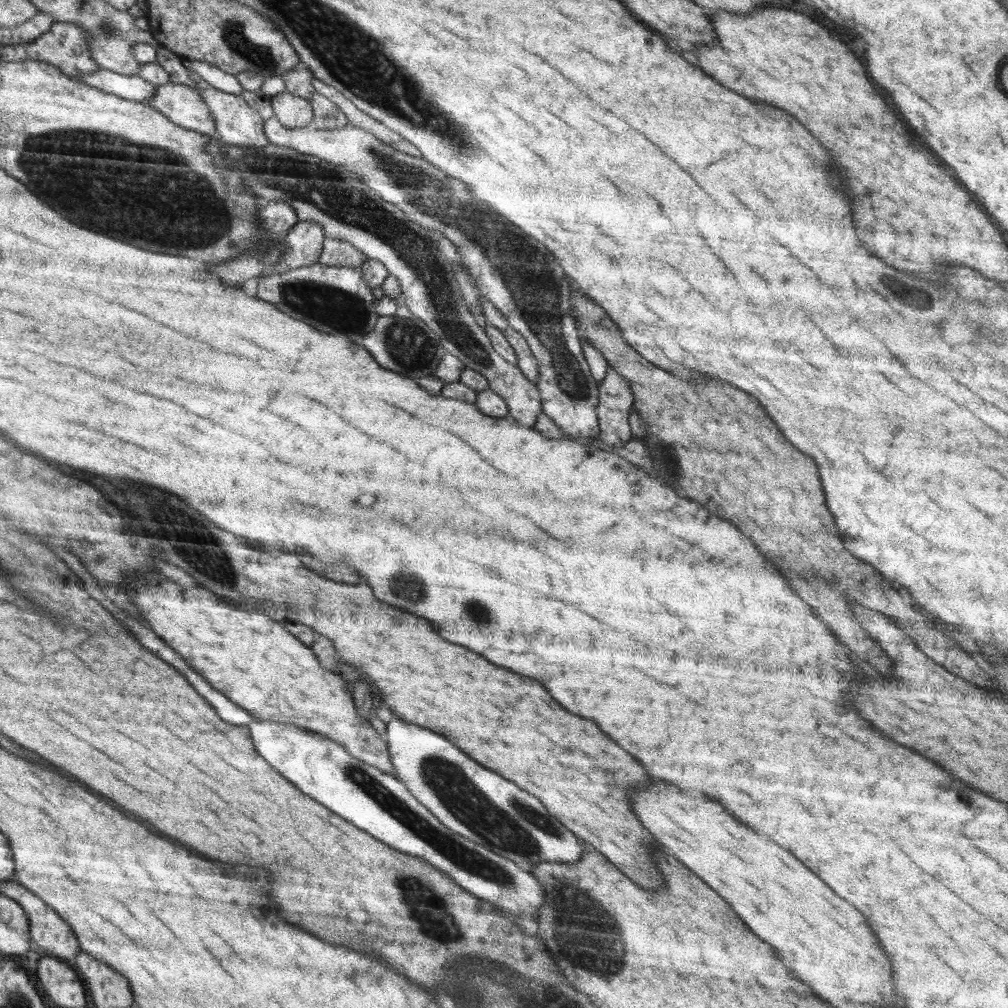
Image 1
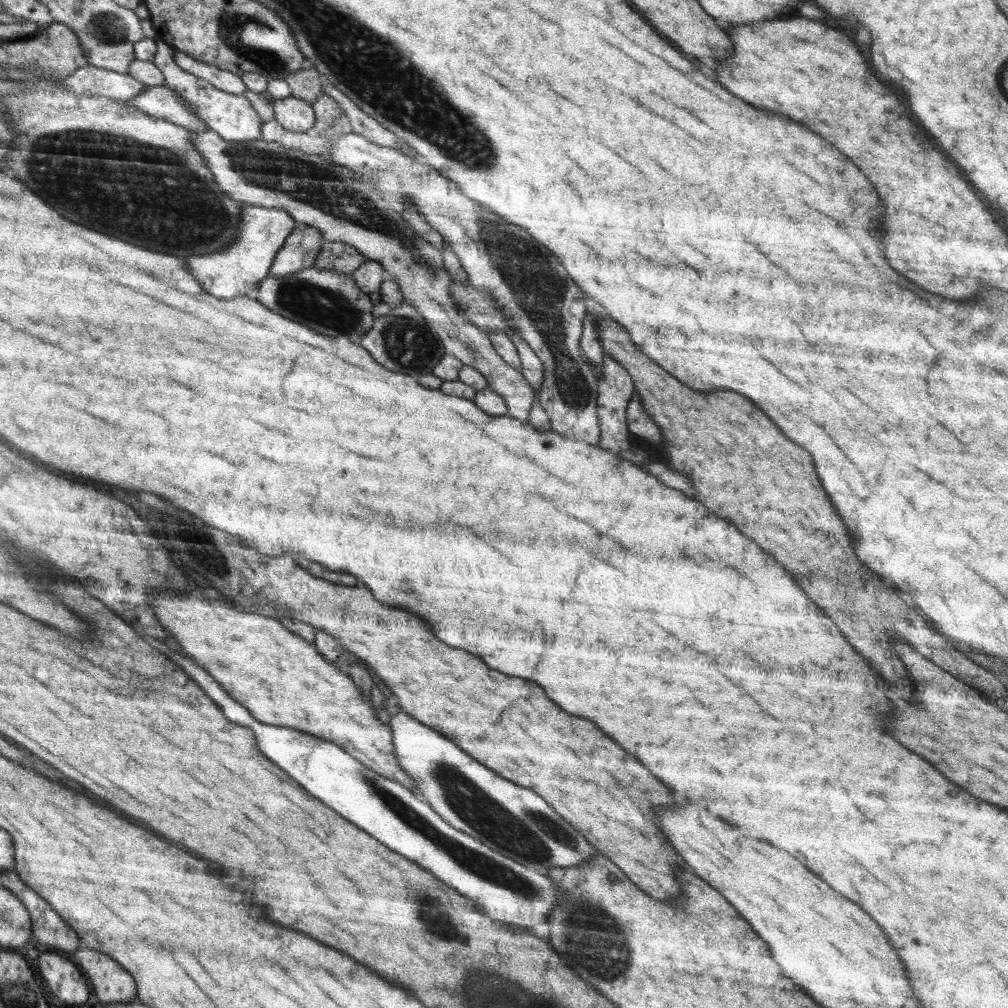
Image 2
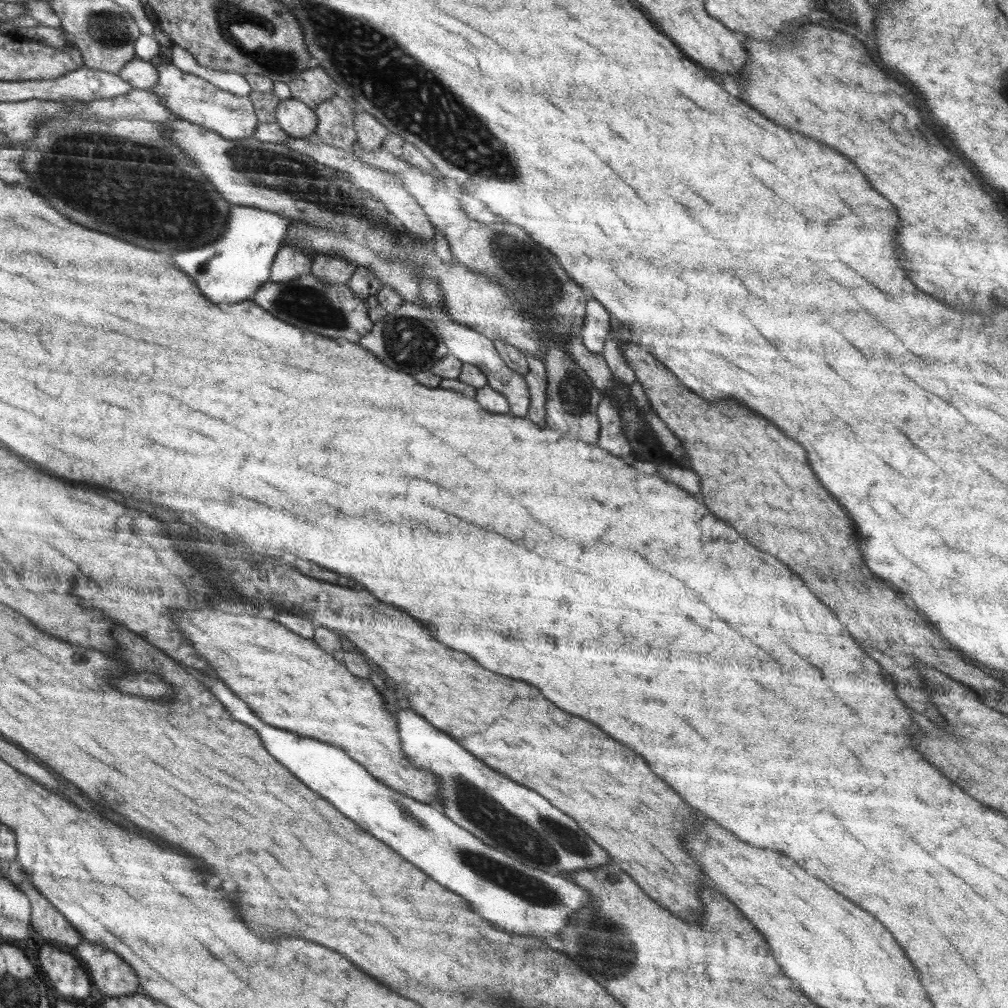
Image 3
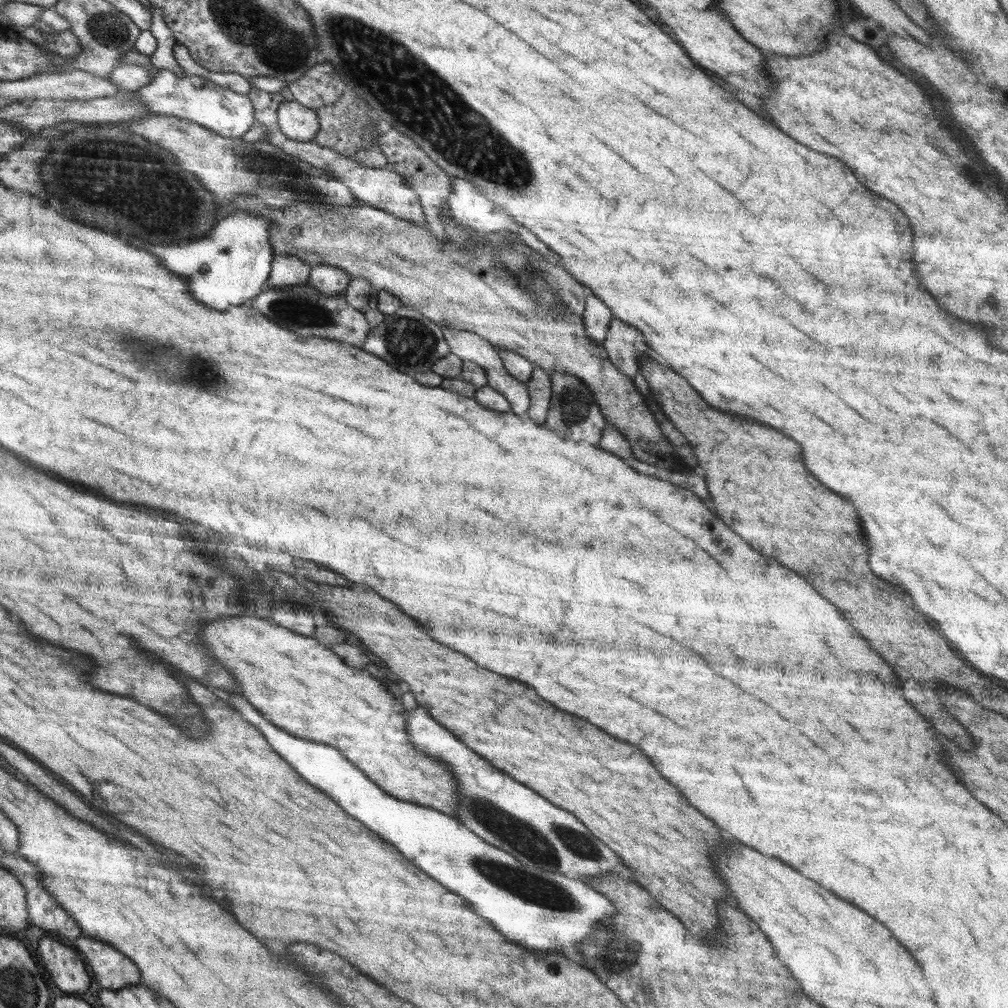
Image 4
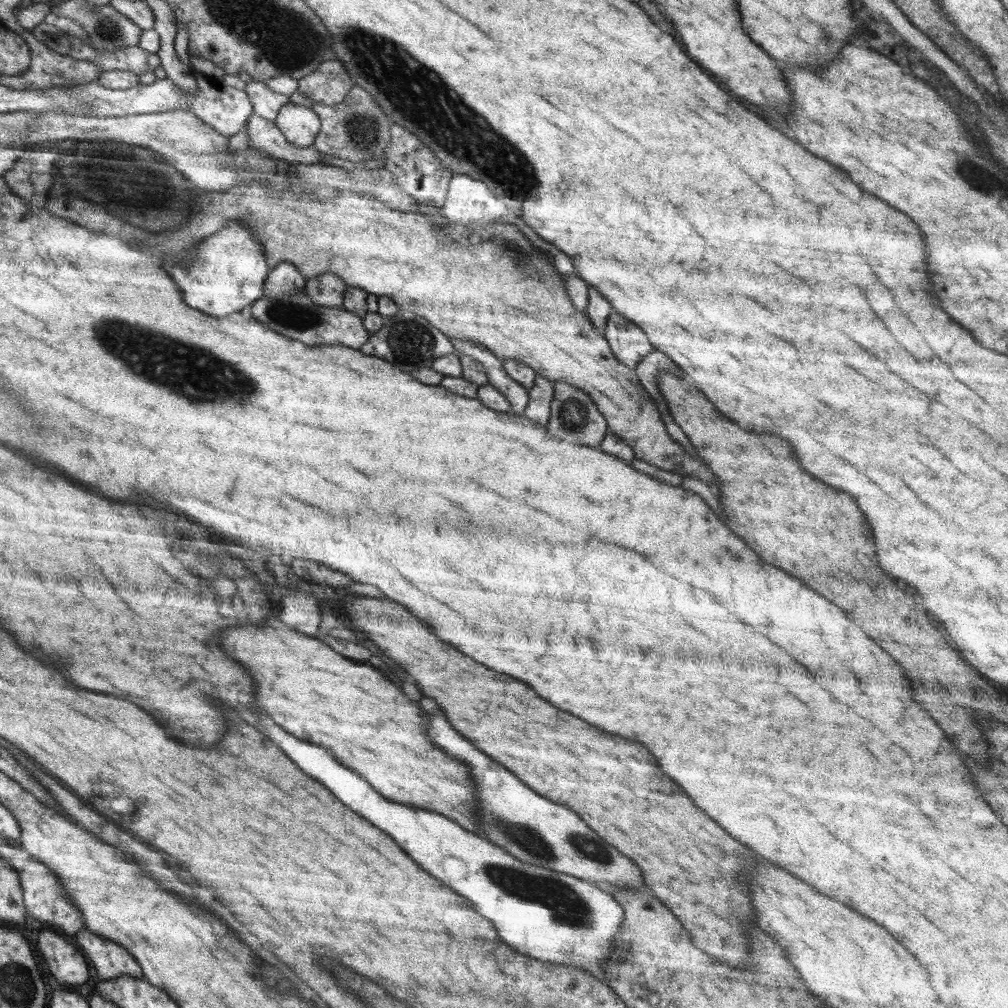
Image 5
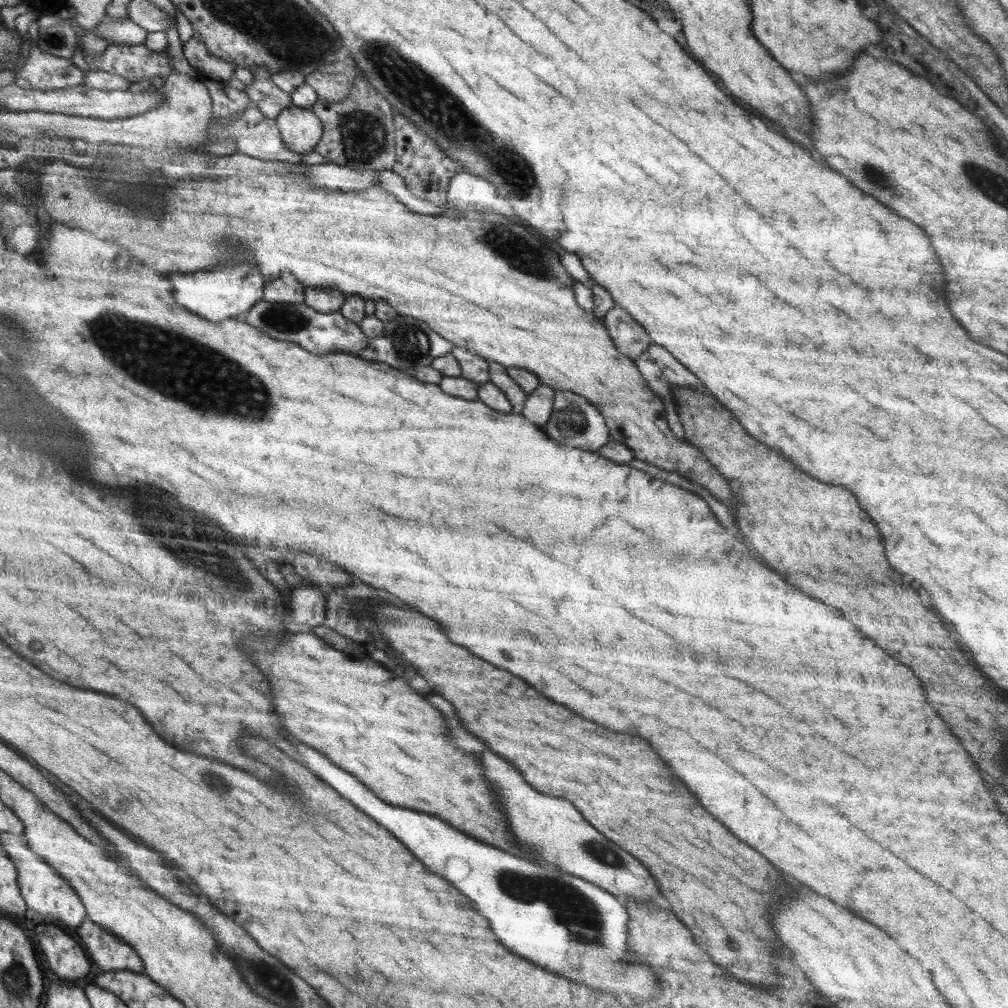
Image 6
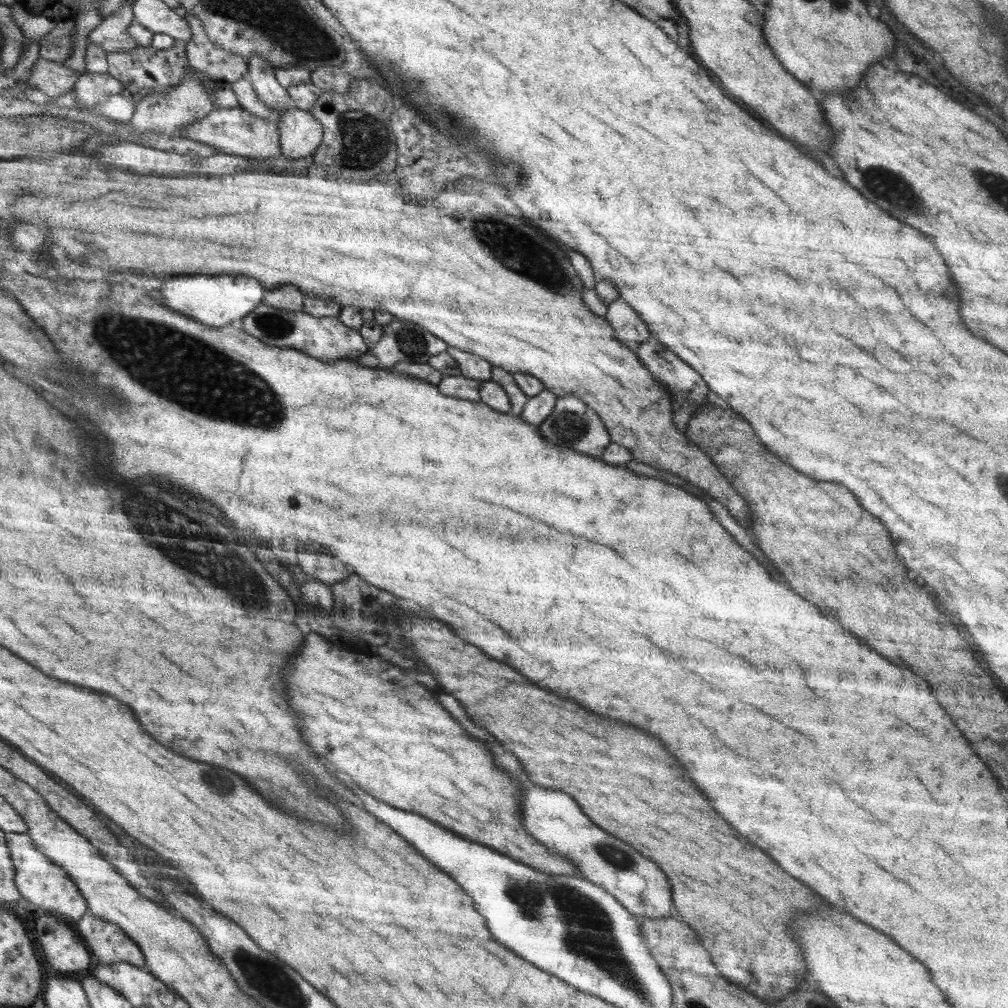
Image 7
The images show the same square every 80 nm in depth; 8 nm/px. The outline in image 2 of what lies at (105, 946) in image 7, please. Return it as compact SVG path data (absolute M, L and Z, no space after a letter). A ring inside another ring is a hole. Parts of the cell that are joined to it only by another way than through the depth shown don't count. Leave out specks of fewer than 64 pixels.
M83 946L72 956L86 971L96 996L104 1006L116 1002L130 1003L136 998L136 984L132 976L106 954Z

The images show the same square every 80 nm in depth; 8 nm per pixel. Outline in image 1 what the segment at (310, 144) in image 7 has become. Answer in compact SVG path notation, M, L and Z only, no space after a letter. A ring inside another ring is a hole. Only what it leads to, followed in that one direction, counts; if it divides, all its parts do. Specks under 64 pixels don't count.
M288 91L273 96L271 100L274 116L286 127L309 127L313 119L313 110L309 100L294 96Z

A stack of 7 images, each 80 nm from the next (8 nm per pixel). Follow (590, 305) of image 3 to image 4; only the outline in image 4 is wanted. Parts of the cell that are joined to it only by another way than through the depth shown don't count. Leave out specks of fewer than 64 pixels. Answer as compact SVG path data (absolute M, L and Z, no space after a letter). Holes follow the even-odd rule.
M590 294L581 317L585 324L586 334L595 343L602 344L606 338L610 321L614 317L608 305L600 298L596 298L594 294Z

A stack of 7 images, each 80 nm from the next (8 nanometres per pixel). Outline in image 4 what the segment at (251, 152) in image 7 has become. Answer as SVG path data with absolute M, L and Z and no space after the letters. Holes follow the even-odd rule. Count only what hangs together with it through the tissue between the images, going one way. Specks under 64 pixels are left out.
M279 128L272 129L267 134L265 141L279 148L279 150L283 150L286 154L297 156L300 160L320 170L330 170L330 174L333 176L340 177L342 180L347 181L351 193L357 200L392 213L398 218L408 219L409 221L427 226L427 218L425 217L423 206L419 202L419 196L409 187L406 178L396 172L392 172L388 167L372 168L371 166L364 166L357 162L357 159L342 156L339 152L331 148L320 146L314 140L306 142L292 140Z

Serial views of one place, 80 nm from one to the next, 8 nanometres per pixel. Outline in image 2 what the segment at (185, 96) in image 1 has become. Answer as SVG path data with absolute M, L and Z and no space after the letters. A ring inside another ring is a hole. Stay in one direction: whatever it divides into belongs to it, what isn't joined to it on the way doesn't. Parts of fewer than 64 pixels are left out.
M167 86L146 87L140 94L123 100L154 118L164 118L190 131L205 131L209 126L199 120L191 104L180 98Z

